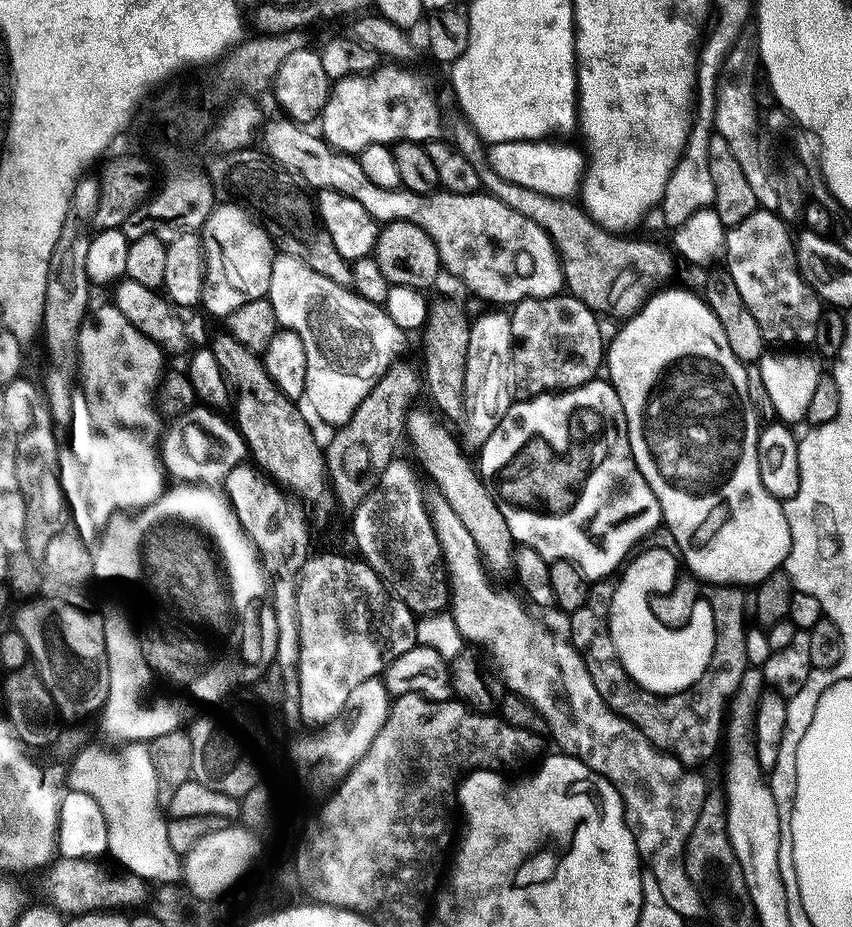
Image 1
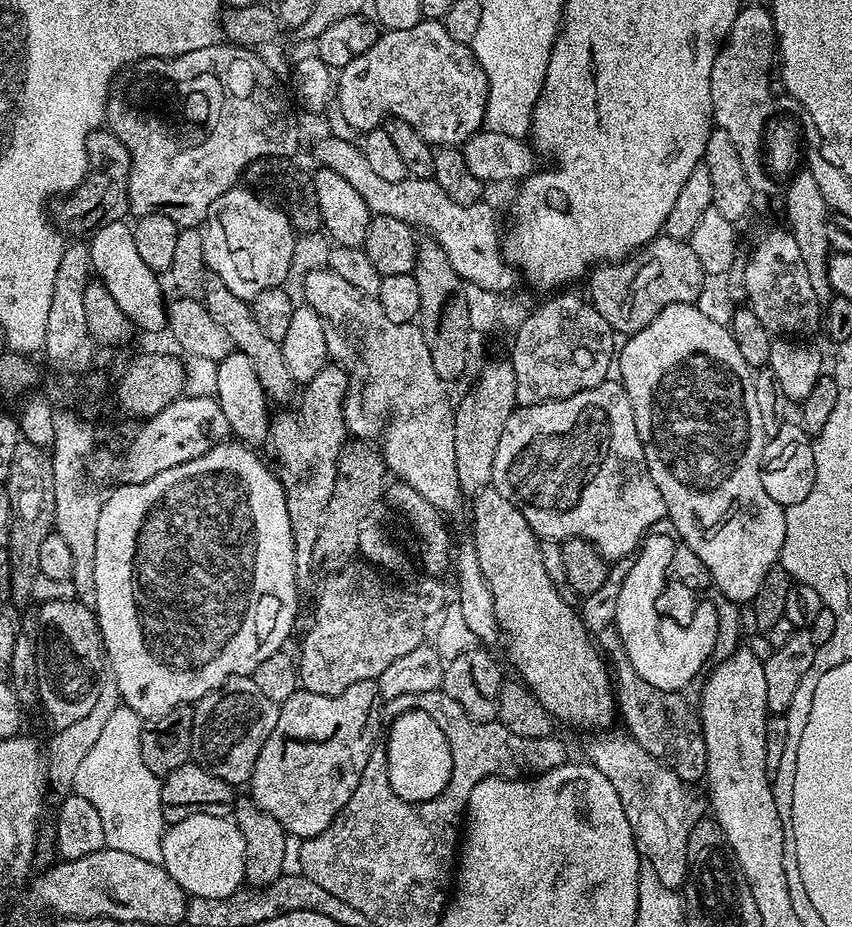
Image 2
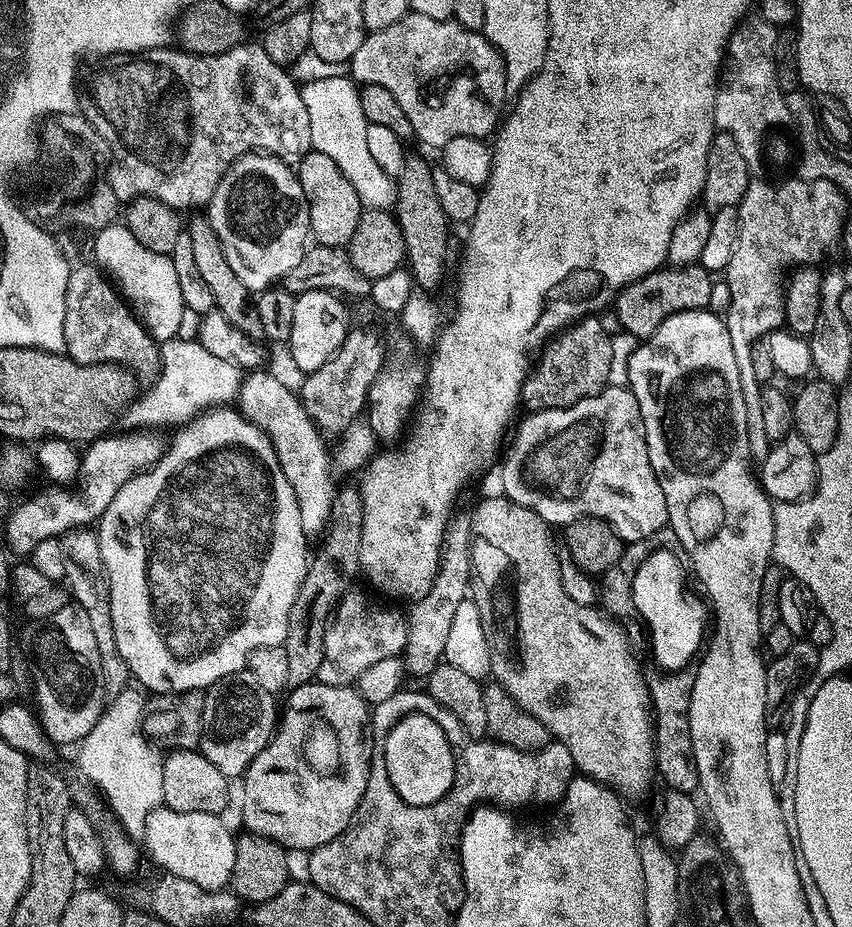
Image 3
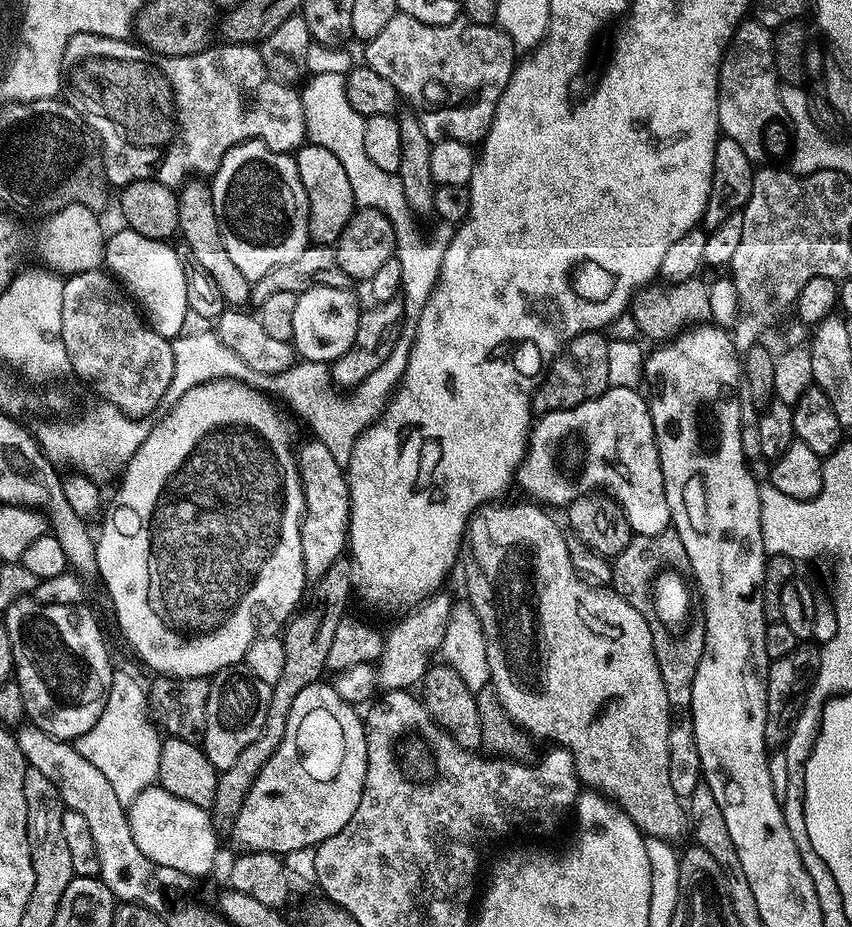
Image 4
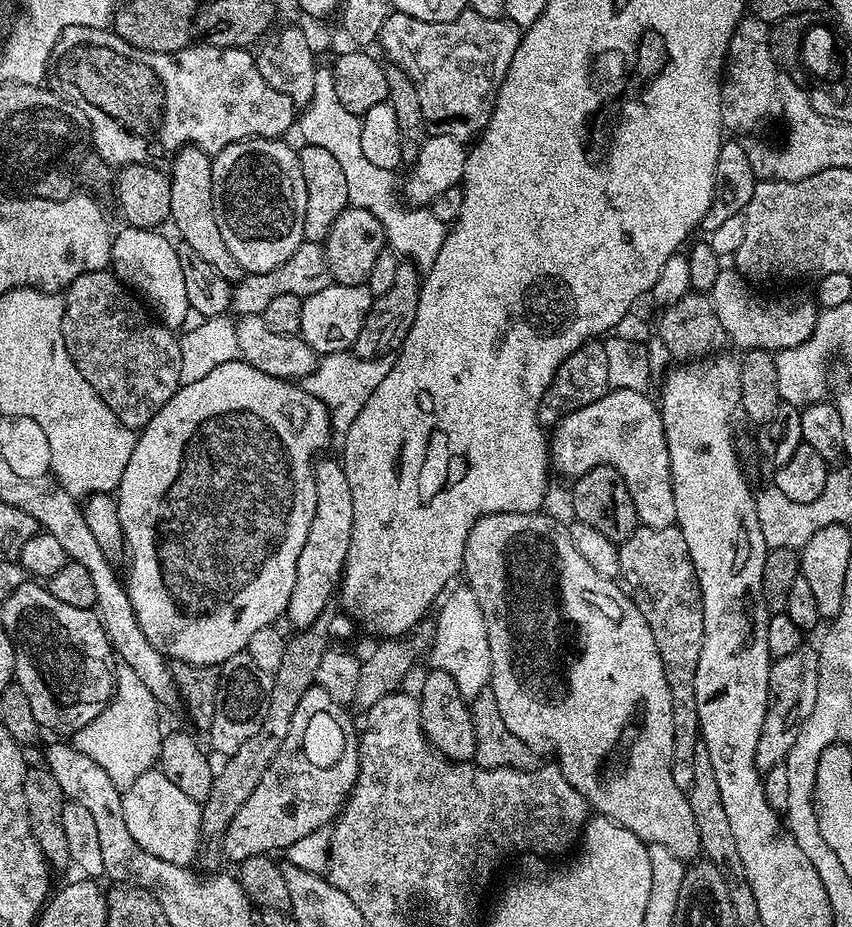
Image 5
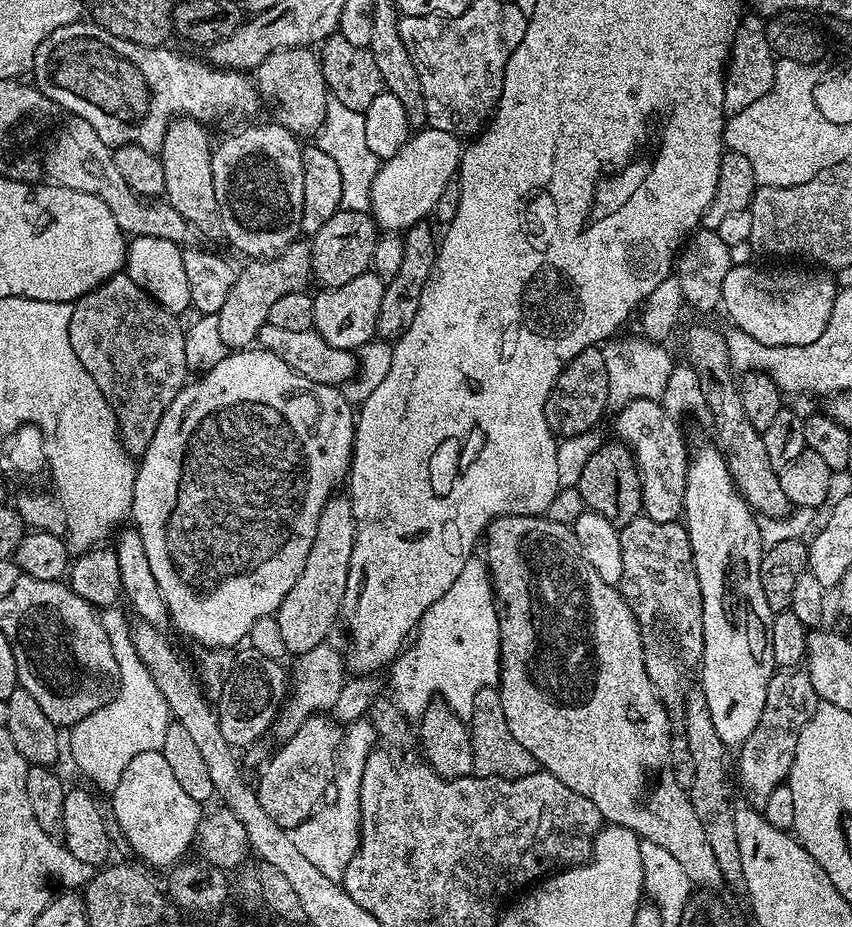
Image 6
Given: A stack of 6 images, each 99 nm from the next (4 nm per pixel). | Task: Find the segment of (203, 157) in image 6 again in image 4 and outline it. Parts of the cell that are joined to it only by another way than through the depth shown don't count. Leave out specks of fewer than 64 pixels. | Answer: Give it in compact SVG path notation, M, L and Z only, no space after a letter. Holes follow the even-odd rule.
M190 182L181 187L178 192L178 226L180 227L179 235L184 236L183 247L191 252L192 257L198 262L198 266L202 266L202 270L206 270L206 274L210 274L210 278L214 278L218 290L222 290L222 298L225 305L243 309L244 303L252 300L253 281L246 278L246 274L242 274L242 270L238 270L238 266L234 266L234 262L230 258L230 254L226 254L226 242L222 242L222 230L218 226L218 218L214 214L214 198L212 197L212 189L204 182Z

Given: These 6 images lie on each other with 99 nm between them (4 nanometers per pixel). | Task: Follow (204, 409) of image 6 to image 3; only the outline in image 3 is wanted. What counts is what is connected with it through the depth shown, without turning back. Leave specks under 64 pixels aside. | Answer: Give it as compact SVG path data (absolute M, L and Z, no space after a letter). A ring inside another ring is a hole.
M228 406L209 410L195 417L182 431L184 432L173 444L171 441L167 445L163 458L147 472L139 472L130 482L126 482L126 486L118 490L118 494L114 494L114 502L110 502L98 521L102 562L108 572L114 642L118 642L118 654L122 654L122 662L126 662L131 679L141 689L152 694L207 690L211 684L222 678L245 671L248 656L260 647L283 645L287 636L287 623L290 622L290 610L298 596L299 587L302 586L310 559L310 540L302 530L302 518L298 514L294 490L290 482L286 482L286 474L282 474L282 466L278 466L272 444L266 435L249 423L239 411Z

